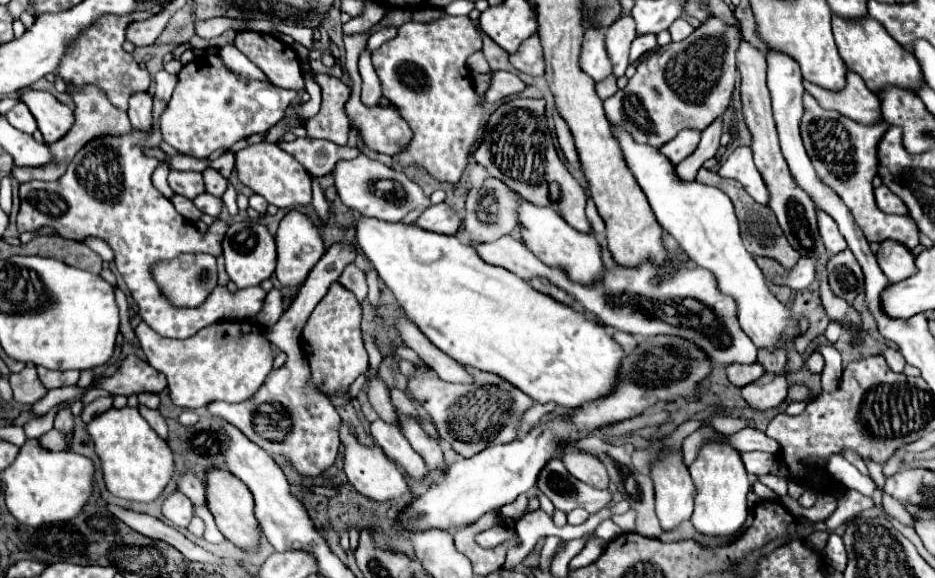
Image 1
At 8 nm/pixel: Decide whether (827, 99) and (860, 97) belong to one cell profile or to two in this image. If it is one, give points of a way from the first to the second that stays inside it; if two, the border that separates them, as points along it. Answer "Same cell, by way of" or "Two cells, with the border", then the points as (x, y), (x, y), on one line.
Same cell, by way of (845, 106)

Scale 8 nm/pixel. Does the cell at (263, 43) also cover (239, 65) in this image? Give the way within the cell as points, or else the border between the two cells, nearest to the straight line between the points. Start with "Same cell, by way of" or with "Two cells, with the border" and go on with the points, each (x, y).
Two cells, with the border (233, 44), (248, 60), (251, 60), (266, 75), (267, 81)

